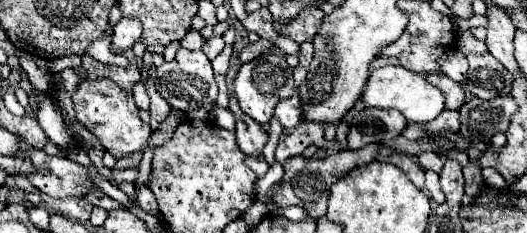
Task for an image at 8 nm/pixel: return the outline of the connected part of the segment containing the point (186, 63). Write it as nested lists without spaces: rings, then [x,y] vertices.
[[[180,48],[172,62],[164,62],[158,68],[158,76],[156,76],[154,82],[156,82],[156,90],[176,110],[192,110],[192,108],[202,108],[202,106],[206,110],[212,110],[212,104],[216,102],[218,88],[216,88],[216,82],[214,82],[212,64],[210,64],[208,56],[202,50],[192,52],[192,50]]]

